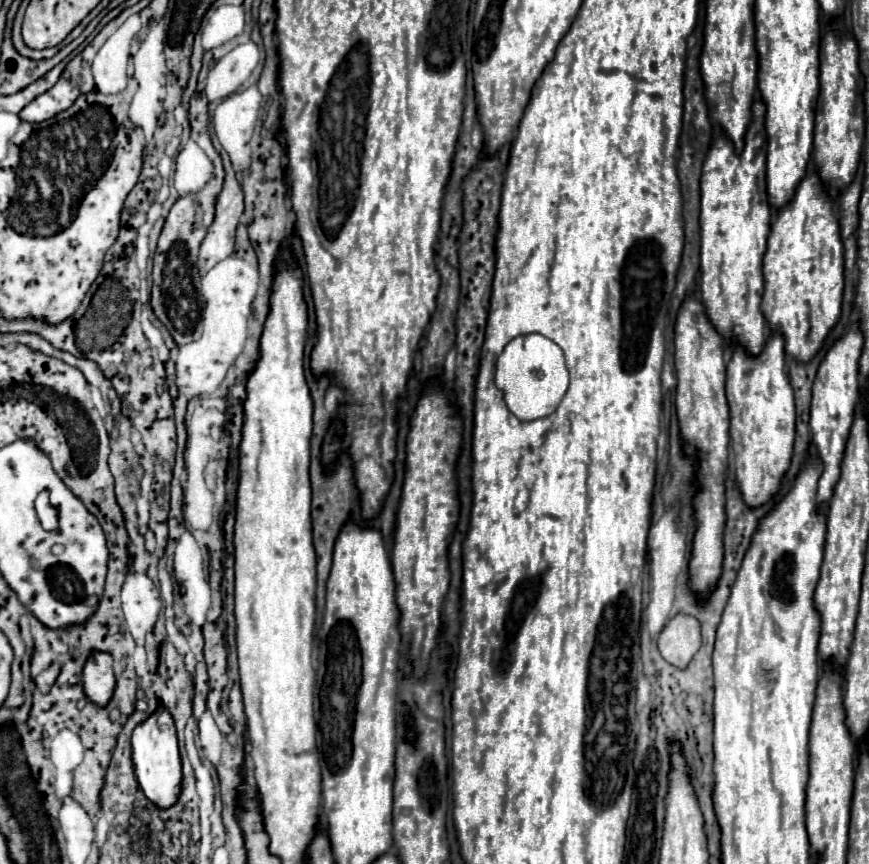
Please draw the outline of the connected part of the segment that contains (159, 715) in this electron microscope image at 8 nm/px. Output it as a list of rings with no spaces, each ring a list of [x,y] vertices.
[[[157,708],[157,712],[151,718],[147,718],[143,724],[135,728],[131,744],[133,744],[131,760],[139,788],[143,790],[147,800],[153,802],[157,808],[171,808],[179,798],[179,790],[183,782],[181,756],[177,748],[177,734],[171,714],[165,708]]]

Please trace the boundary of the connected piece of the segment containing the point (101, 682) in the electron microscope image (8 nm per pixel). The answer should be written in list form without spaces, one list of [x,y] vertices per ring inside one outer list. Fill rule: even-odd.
[[[93,652],[83,668],[83,690],[85,696],[97,704],[107,706],[115,690],[115,674],[113,674],[113,658],[107,652]]]

